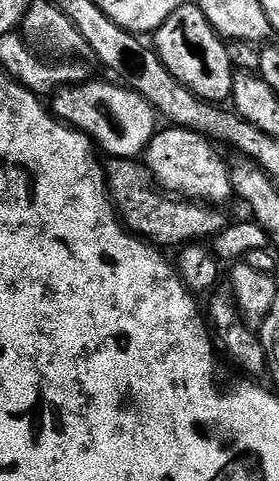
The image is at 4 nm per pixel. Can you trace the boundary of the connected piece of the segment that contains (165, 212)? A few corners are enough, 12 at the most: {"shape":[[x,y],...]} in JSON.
{"shape":[[109,158],[109,197],[158,247],[212,240],[224,209],[161,189],[144,161]]}

